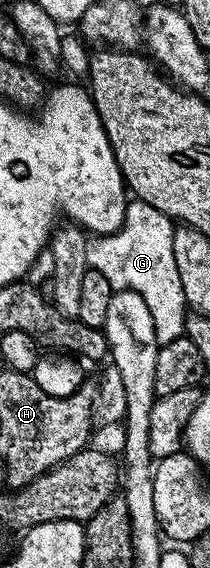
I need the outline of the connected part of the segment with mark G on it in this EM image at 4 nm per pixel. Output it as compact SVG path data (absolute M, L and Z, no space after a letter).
M132 199L118 232L89 238L87 243L89 268L106 275L115 292L130 289L142 295L146 307L154 315L155 339L160 346L183 336L188 318L188 306L174 258L174 231L172 219L164 212L145 201Z

